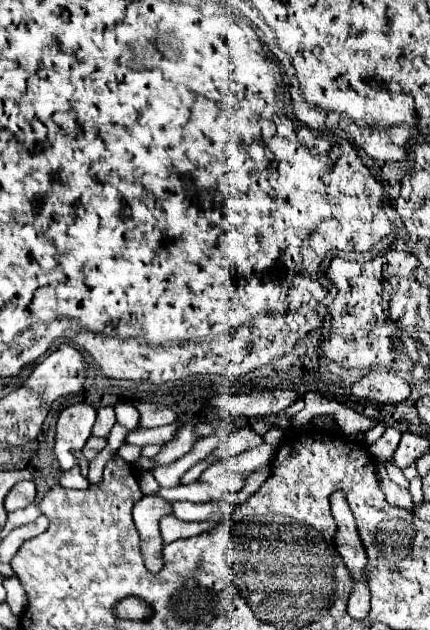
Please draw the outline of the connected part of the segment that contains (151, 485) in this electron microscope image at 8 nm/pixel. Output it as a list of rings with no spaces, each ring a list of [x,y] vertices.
[[[150,471],[142,472],[138,482],[144,495],[153,495],[160,489],[158,482]]]

